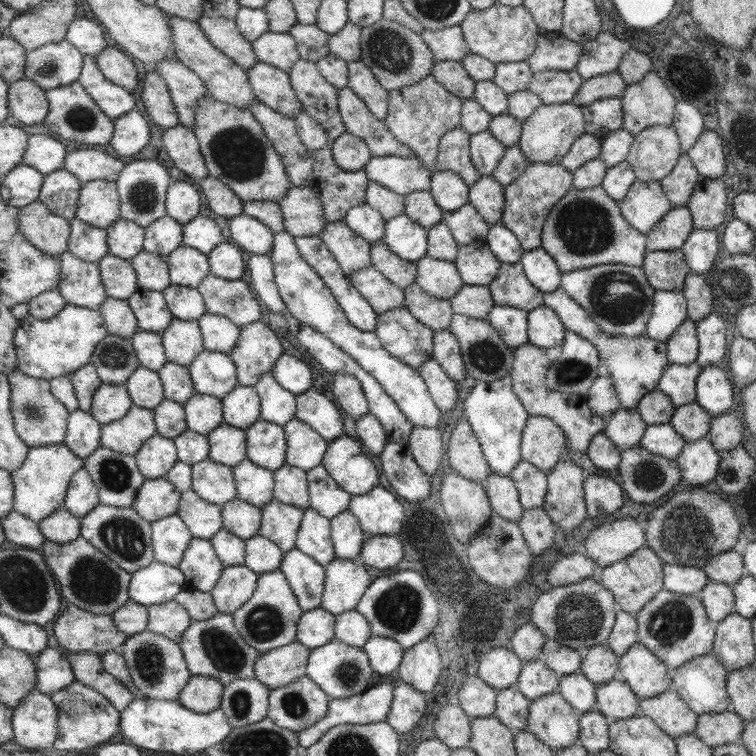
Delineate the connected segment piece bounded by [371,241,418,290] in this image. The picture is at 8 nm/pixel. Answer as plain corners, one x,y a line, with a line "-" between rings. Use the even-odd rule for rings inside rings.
384,241
371,244
371,256
373,266
404,290
417,281
416,264
400,258

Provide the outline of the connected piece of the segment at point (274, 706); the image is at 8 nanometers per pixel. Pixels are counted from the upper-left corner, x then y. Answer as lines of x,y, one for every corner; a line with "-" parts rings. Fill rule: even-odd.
305,676
298,682
273,689
268,717
279,727
299,734
328,715
331,698
315,681

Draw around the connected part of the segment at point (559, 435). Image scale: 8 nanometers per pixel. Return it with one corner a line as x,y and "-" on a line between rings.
530,415
522,438
522,460
548,473
558,464
559,454
565,450
563,433
552,419

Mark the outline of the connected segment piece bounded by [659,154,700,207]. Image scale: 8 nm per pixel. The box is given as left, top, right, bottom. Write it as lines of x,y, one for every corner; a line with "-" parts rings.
681,154
675,166
659,183
671,207
686,207
699,178
689,157
686,154

